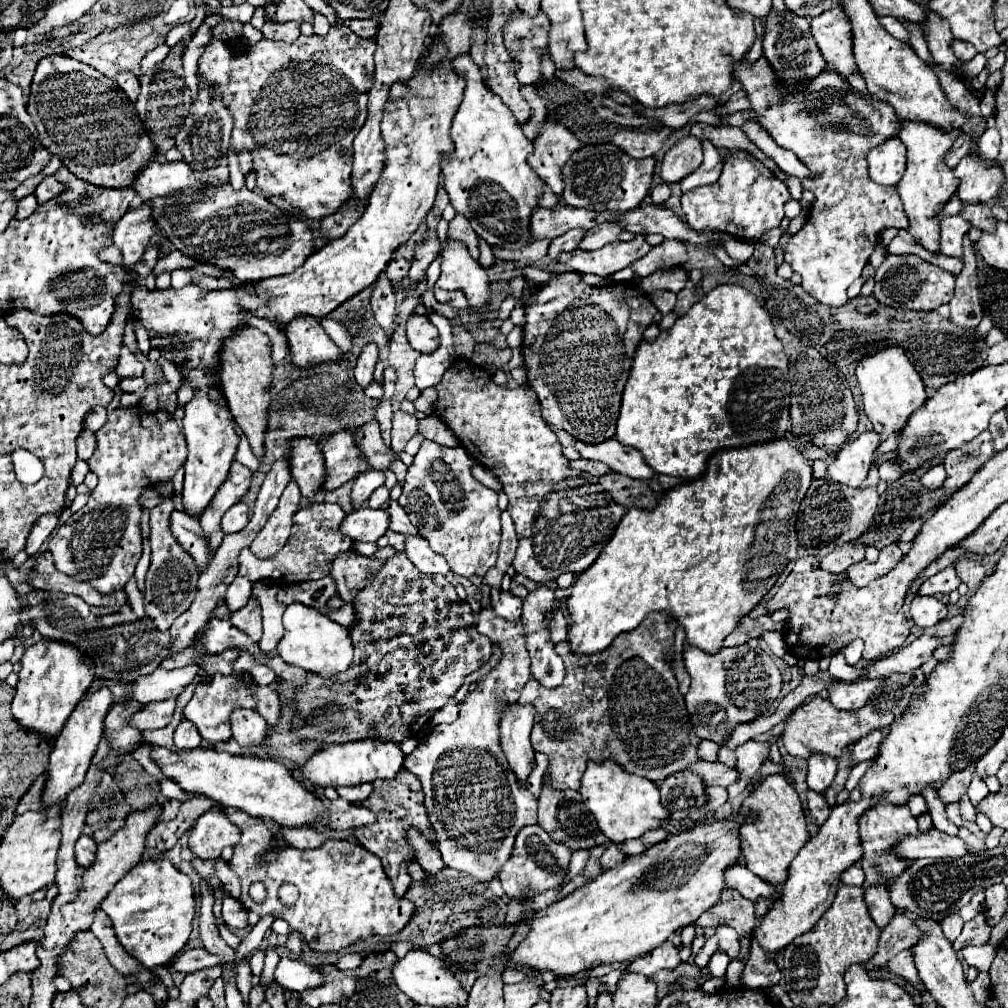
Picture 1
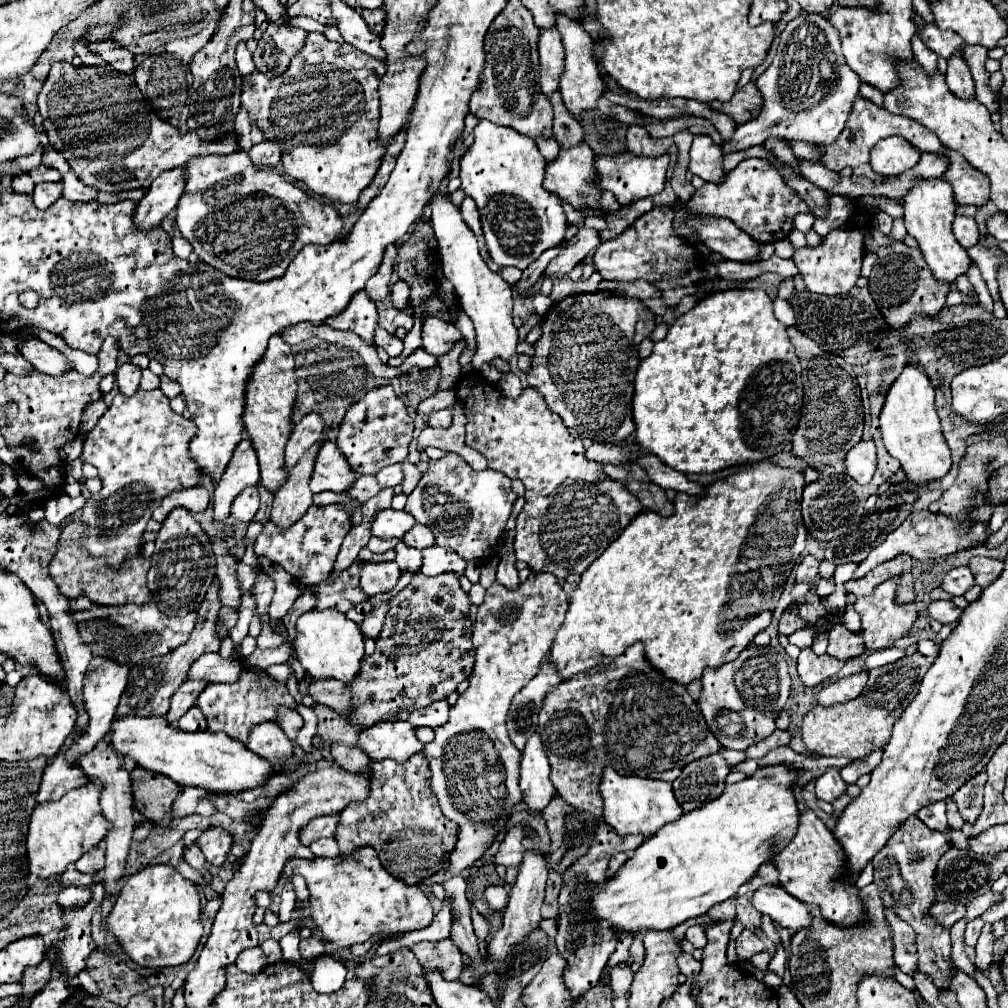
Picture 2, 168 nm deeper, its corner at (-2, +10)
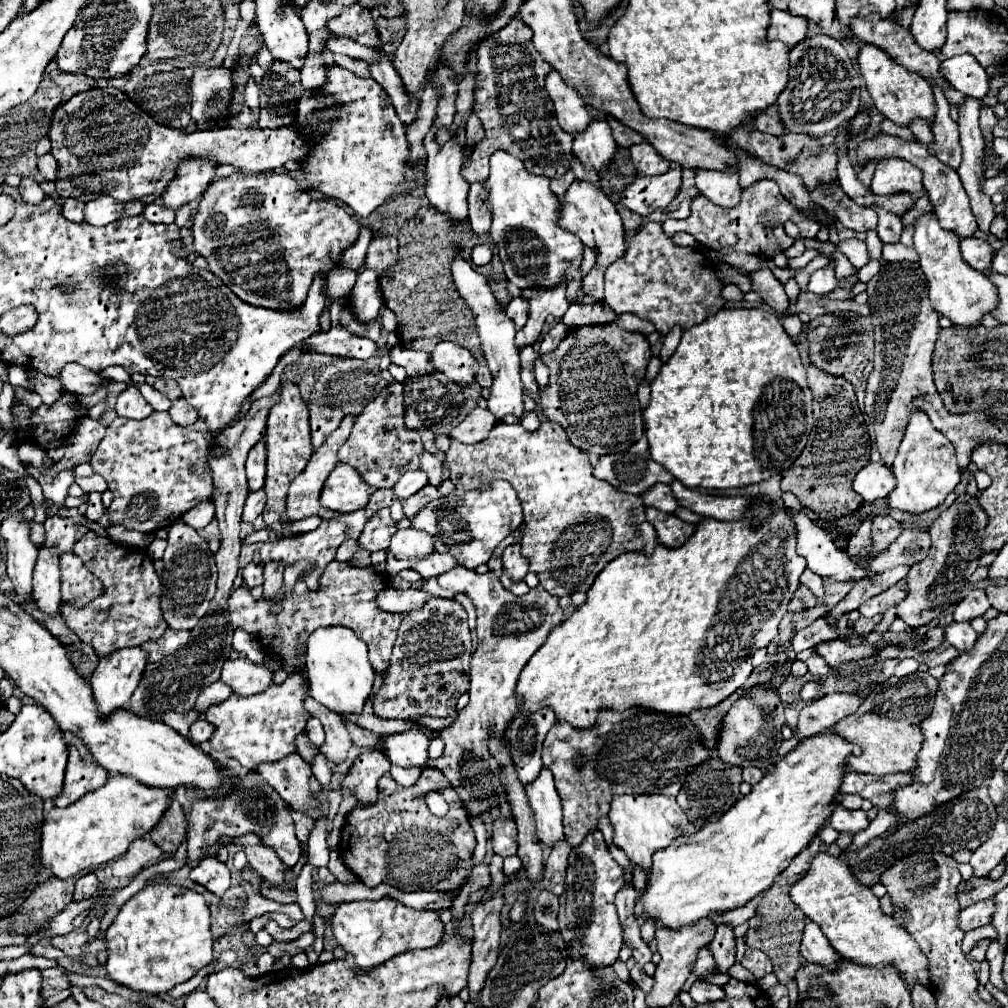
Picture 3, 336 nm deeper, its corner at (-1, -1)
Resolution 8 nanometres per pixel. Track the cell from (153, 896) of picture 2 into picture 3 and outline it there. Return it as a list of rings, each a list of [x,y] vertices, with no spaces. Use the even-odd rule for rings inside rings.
[[[151,884],[131,896],[105,932],[109,950],[107,974],[113,982],[147,994],[167,994],[211,964],[211,914],[195,890],[173,884]]]

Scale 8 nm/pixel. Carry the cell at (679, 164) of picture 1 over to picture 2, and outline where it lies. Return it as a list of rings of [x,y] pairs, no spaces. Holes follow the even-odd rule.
[[[694,135],[688,171],[702,177],[704,181],[720,181],[720,177],[724,177],[720,145],[708,135]]]

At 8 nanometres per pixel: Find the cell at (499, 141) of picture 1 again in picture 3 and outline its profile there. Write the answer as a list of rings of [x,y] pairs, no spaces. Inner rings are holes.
[[[499,150],[491,156],[491,174],[483,184],[489,190],[487,204],[493,210],[491,238],[499,248],[507,280],[519,288],[537,290],[567,282],[567,300],[575,304],[583,280],[581,260],[585,246],[577,236],[559,228],[559,200],[551,192],[549,180],[529,174],[521,160]]]

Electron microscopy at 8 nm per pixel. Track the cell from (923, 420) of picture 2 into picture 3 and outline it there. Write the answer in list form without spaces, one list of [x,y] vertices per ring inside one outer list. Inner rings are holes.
[[[915,410],[909,418],[905,438],[893,462],[893,474],[897,478],[897,488],[887,498],[889,506],[899,508],[909,514],[923,514],[927,510],[941,506],[945,498],[961,482],[953,444],[939,430],[933,428],[931,420],[927,418],[923,410]]]

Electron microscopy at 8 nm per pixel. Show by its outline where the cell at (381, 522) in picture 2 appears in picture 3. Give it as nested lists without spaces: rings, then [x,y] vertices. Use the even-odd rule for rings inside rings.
[[[415,528],[397,530],[395,536],[391,538],[389,550],[399,560],[409,560],[409,558],[423,560],[423,558],[427,558],[429,554],[435,552],[431,536],[421,532],[421,530],[415,530]]]

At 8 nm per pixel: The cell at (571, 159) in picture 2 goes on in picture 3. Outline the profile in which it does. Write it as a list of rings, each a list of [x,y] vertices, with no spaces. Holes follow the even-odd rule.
[[[575,180],[565,194],[565,202],[561,204],[559,224],[567,232],[575,234],[585,246],[595,250],[597,262],[595,262],[593,270],[583,278],[583,292],[593,296],[597,302],[601,302],[603,300],[603,274],[609,264],[623,258],[623,254],[625,254],[625,230],[623,230],[623,222],[621,222],[621,216],[617,212],[615,204],[603,194],[603,190],[595,188],[589,182]]]

